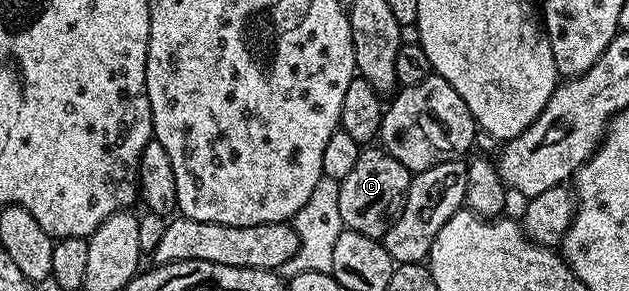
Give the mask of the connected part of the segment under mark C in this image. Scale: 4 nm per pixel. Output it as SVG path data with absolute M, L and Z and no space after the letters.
M382 147L364 148L353 171L349 171L349 175L339 182L339 206L344 229L352 229L376 239L382 238L389 228L387 208L406 194L412 176L413 173L397 161L395 154L388 153Z

